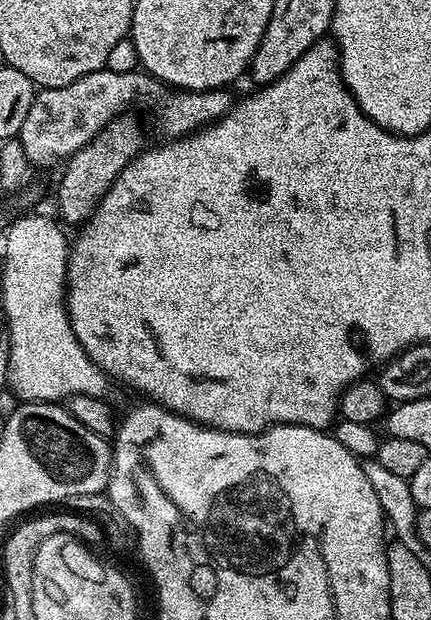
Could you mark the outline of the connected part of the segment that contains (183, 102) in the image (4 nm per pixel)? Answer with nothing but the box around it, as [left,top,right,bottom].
[18,68,234,163]

